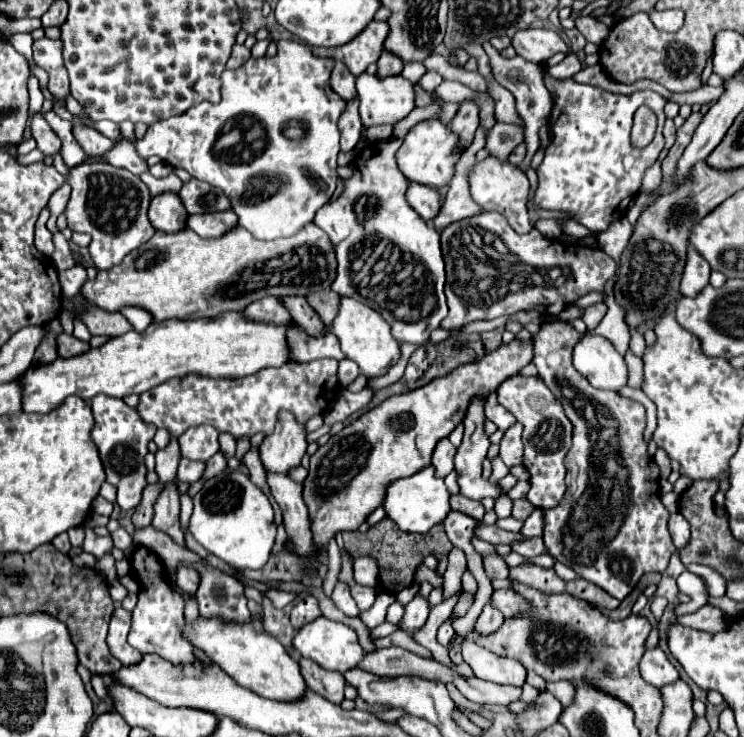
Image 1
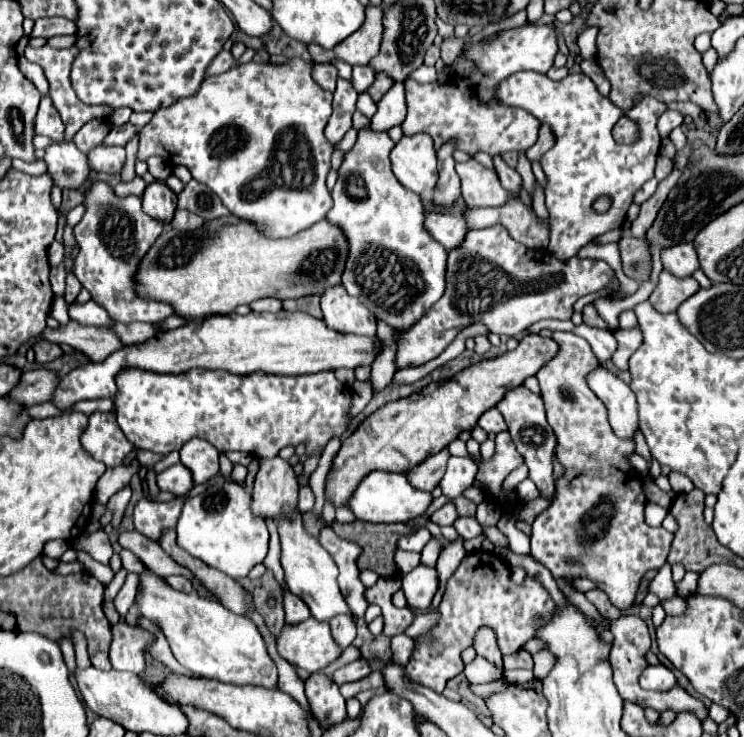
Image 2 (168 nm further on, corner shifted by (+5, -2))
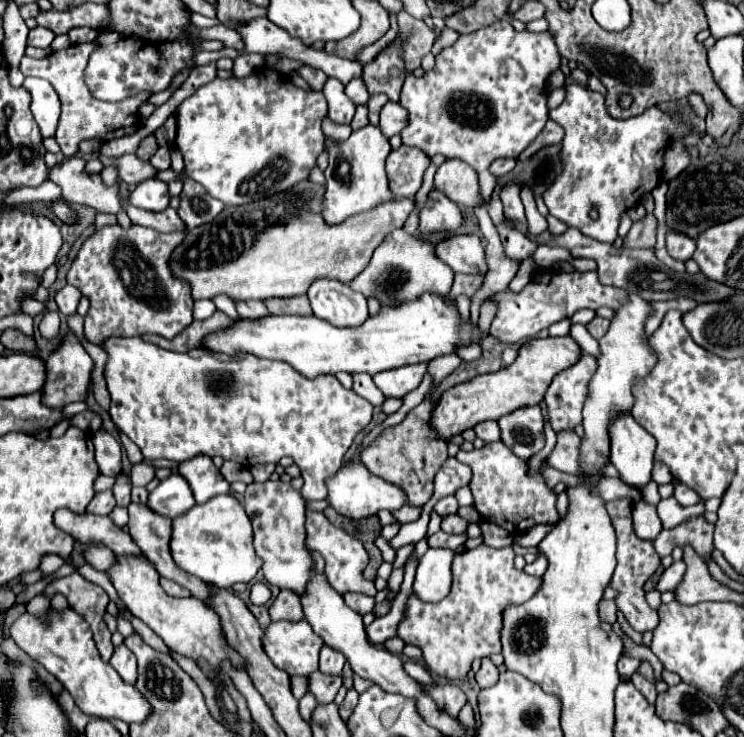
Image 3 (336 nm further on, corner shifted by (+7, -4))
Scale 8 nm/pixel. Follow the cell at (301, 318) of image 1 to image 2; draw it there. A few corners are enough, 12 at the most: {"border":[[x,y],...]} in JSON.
{"border":[[255,300],[253,312],[279,312],[283,306],[279,300]]}

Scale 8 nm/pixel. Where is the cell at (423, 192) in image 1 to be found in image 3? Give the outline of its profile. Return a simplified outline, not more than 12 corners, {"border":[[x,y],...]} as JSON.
{"border":[[453,234],[435,254],[455,272],[487,272],[475,234]]}

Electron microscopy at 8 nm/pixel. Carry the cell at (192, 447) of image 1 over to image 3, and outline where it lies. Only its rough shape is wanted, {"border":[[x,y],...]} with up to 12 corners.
{"border":[[205,454],[181,462],[197,502],[229,494],[229,482]]}

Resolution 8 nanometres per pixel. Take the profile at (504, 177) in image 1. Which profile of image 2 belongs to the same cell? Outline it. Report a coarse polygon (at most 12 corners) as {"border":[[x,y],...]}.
{"border":[[477,160],[455,166],[467,208],[505,204],[493,170]]}

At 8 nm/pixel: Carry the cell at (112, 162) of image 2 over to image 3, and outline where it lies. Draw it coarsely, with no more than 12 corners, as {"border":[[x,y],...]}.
{"border":[[135,154],[107,158],[123,182],[135,186],[155,176],[149,162]]}

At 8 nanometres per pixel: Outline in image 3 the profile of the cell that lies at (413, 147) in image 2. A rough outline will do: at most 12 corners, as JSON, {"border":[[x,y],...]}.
{"border":[[419,148],[387,156],[395,198],[409,198],[423,184],[429,156]]}

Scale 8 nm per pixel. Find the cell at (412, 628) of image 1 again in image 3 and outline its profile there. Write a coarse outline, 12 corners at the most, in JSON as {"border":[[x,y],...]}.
{"border":[[429,548],[413,592],[439,602],[451,588],[453,550]]}

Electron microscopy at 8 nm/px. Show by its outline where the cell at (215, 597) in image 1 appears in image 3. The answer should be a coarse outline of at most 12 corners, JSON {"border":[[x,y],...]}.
{"border":[[63,508],[55,524],[85,544],[115,554],[141,554],[109,516],[81,516]]}

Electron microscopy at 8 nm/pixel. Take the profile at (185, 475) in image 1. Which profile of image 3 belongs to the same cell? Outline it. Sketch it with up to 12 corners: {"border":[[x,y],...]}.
{"border":[[169,474],[147,506],[175,518],[195,504],[181,474]]}

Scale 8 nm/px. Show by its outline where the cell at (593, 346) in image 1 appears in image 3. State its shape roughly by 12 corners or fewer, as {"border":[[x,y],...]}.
{"border":[[613,414],[611,464],[621,480],[651,480],[655,438],[631,414]]}

